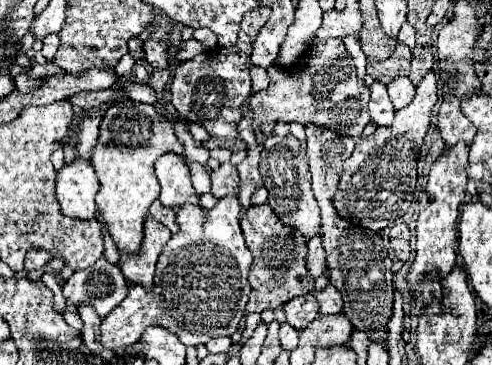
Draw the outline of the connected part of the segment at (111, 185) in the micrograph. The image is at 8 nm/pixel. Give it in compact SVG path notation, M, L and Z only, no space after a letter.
M121 101L107 109L105 119L101 123L101 135L99 143L95 147L95 153L91 157L91 165L99 177L99 193L97 193L97 207L105 217L105 223L109 227L109 233L121 251L137 251L141 247L143 239L143 223L148 216L149 205L159 197L159 181L153 171L153 163L157 157L165 153L185 153L185 147L179 143L179 139L173 133L173 123L161 117L153 105L135 103L135 101Z

